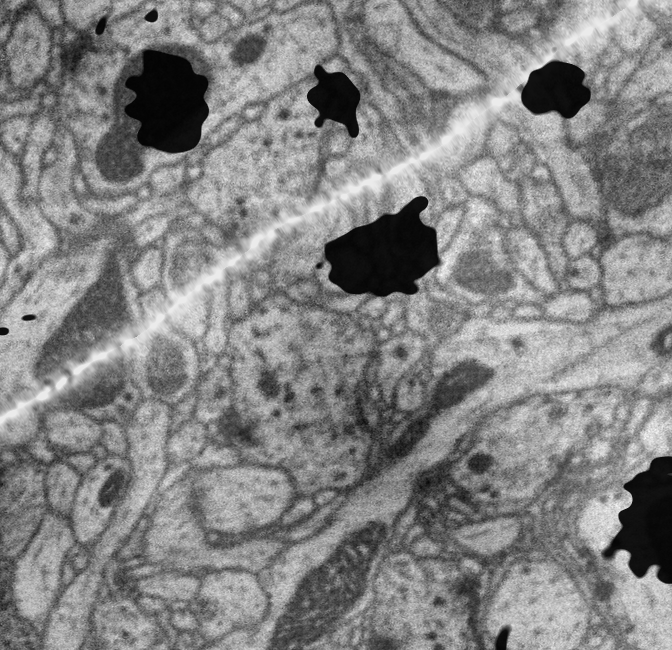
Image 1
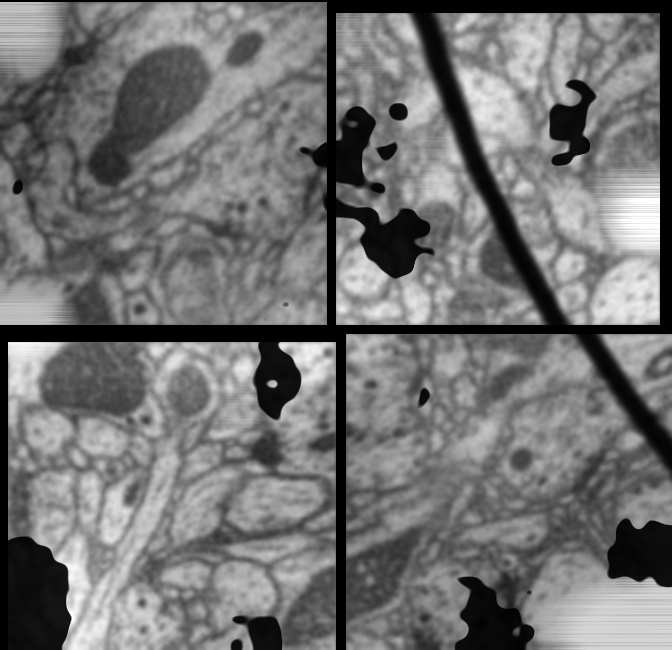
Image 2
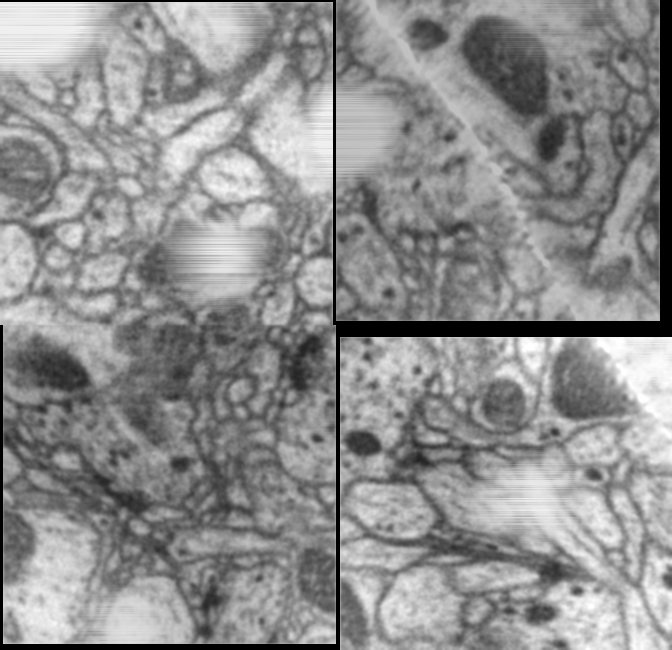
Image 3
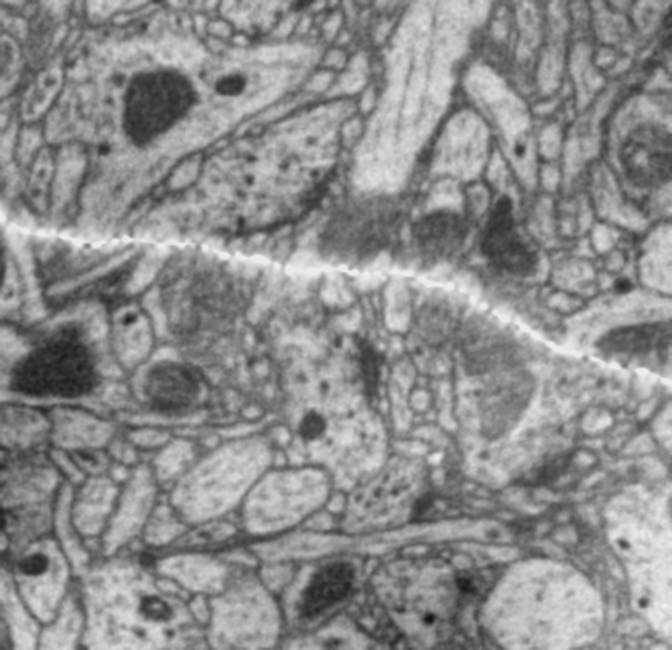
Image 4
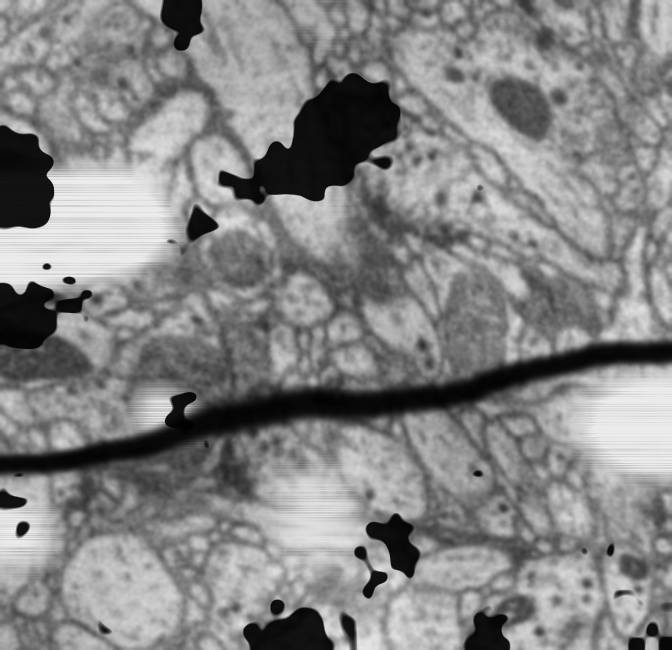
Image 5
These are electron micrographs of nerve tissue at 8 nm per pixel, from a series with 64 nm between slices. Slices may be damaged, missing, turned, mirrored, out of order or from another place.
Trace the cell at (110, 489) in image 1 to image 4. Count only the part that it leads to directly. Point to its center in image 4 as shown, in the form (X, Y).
(87, 515)

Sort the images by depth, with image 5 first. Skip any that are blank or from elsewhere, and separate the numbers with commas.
5, 4, 3, 2, 1

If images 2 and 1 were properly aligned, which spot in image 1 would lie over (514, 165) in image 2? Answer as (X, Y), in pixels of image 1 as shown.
(534, 153)

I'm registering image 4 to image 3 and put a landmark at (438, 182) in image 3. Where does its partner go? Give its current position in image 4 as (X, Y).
(242, 191)

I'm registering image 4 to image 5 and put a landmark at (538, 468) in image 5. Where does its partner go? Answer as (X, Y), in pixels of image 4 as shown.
(123, 477)

